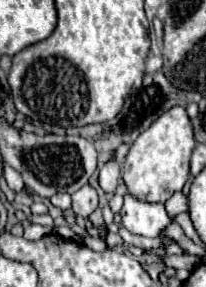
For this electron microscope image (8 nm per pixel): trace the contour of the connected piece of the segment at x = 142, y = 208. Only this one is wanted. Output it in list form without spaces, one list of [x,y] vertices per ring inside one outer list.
[[[124,195],[124,207],[120,215],[122,215],[122,225],[130,233],[144,235],[144,237],[160,237],[164,241],[166,255],[182,253],[178,243],[164,235],[164,229],[172,223],[164,203],[142,203],[132,195]]]

